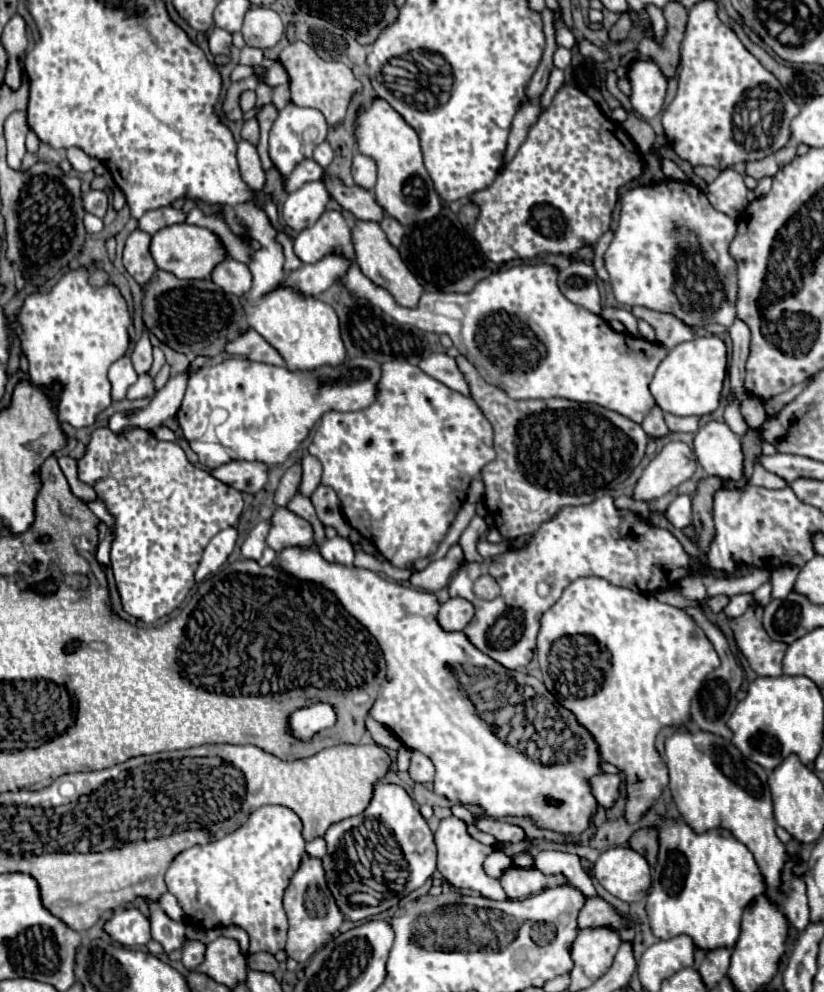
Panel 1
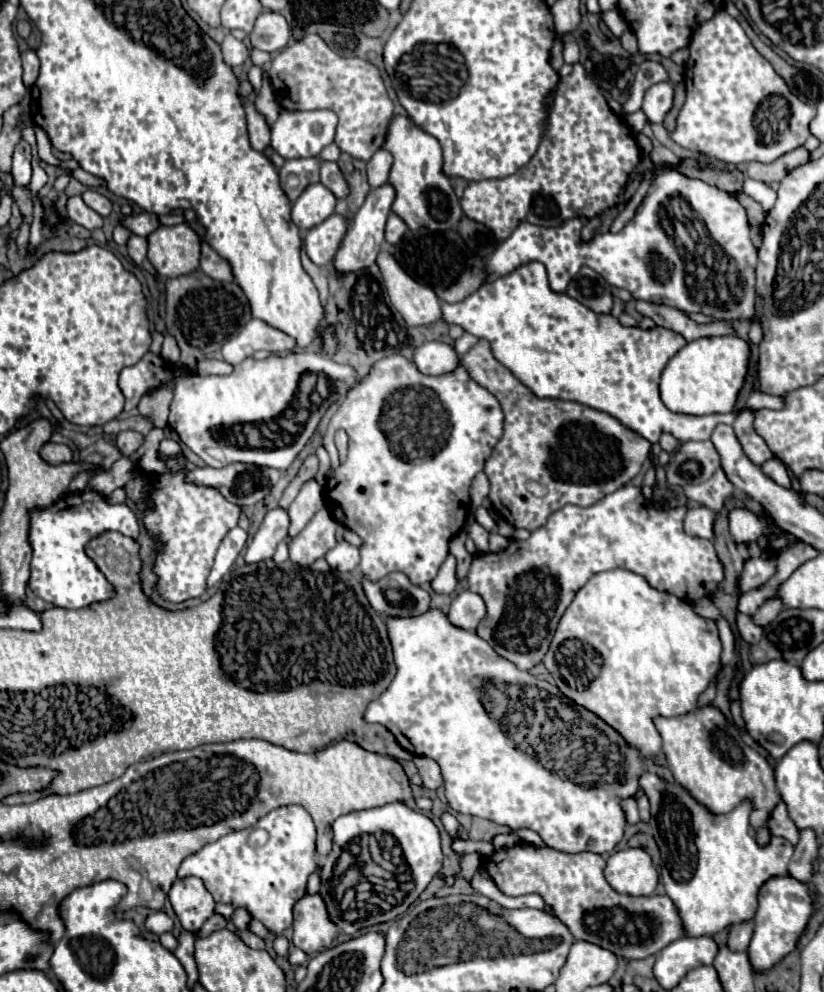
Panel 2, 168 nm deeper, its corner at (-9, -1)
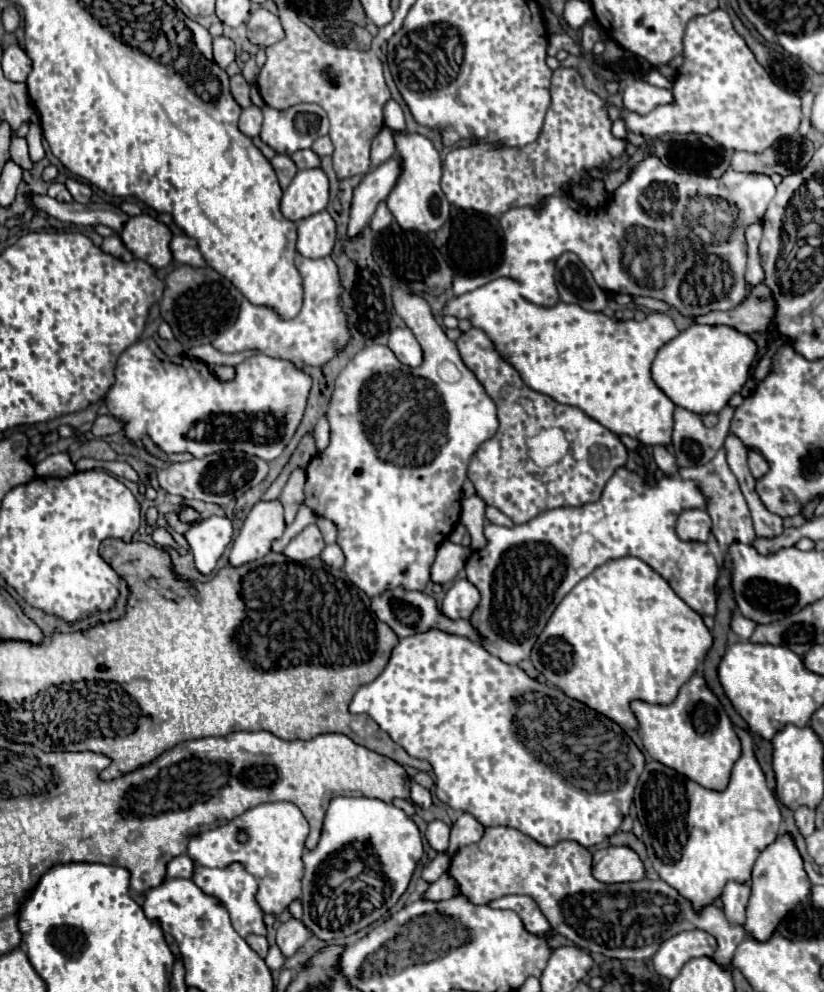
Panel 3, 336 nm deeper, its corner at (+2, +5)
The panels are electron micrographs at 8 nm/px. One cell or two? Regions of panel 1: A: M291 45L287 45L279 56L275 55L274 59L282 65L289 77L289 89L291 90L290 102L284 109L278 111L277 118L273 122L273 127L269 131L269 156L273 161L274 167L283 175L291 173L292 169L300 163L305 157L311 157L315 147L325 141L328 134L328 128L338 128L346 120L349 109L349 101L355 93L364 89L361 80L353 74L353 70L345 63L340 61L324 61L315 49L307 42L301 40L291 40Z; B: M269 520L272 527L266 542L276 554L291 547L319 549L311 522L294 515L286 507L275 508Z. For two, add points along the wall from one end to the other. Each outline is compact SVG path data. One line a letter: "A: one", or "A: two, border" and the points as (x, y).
A: two, border (289, 102), (299, 106), (316, 108), (324, 116), (328, 127)
B: one

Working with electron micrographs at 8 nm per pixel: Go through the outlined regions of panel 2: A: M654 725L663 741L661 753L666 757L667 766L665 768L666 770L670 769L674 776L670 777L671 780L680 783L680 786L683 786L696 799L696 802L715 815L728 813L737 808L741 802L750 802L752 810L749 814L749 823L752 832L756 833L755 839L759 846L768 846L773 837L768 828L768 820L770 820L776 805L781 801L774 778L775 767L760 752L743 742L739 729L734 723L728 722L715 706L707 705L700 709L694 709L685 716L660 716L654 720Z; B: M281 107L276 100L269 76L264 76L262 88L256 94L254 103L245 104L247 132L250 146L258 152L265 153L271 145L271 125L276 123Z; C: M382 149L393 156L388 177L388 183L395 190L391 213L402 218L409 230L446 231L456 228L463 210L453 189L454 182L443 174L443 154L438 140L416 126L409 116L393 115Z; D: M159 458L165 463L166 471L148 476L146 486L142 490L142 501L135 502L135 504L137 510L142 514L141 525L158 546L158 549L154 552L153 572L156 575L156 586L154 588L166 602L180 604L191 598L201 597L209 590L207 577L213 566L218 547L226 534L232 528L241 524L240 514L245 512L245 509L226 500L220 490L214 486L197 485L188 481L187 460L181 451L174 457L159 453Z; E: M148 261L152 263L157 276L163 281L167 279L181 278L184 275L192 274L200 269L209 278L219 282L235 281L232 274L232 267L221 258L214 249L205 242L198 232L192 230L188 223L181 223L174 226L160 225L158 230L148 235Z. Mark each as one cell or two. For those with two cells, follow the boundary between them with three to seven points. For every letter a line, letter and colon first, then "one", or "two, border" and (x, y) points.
A: one
B: two, border (253, 103), (255, 109), (263, 116), (269, 126)
C: one
D: one
E: two, border (204, 240), (200, 244), (200, 268)

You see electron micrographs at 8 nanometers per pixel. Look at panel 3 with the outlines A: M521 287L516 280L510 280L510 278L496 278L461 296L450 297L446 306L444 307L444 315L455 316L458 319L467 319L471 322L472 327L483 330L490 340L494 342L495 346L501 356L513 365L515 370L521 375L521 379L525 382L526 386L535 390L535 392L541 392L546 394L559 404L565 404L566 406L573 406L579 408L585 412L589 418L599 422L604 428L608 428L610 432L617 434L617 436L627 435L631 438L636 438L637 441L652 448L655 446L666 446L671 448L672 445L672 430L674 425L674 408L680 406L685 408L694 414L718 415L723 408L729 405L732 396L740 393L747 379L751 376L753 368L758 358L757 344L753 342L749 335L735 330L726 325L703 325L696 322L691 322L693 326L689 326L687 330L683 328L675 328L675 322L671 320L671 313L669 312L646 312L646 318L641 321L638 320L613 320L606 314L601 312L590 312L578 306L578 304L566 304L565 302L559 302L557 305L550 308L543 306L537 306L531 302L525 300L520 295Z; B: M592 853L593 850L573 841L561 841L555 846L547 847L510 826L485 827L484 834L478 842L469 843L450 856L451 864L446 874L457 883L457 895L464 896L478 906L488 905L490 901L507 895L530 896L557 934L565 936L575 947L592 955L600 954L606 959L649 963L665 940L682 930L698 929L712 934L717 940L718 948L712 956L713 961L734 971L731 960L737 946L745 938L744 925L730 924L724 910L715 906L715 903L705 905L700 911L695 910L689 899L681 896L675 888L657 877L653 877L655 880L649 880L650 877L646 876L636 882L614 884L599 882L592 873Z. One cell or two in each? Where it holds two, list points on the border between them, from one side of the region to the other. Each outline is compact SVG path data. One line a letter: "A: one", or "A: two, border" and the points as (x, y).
A: two, border (681, 328), (676, 336), (656, 352), (650, 368), (656, 385), (676, 405)
B: one

